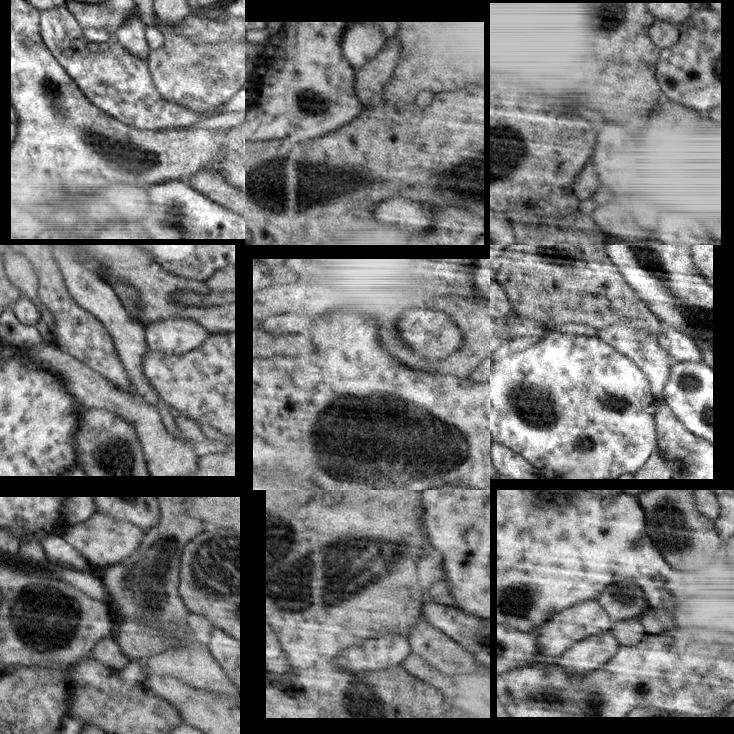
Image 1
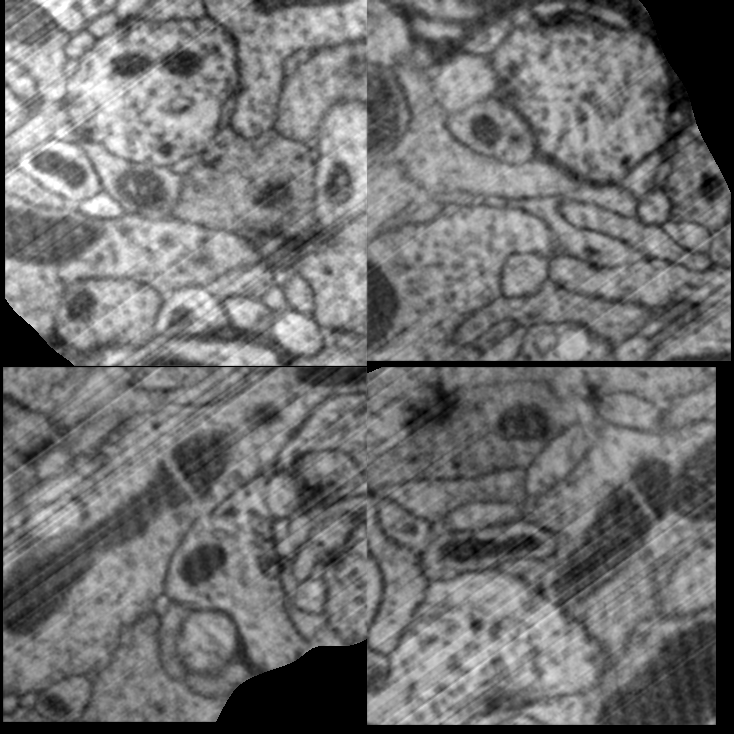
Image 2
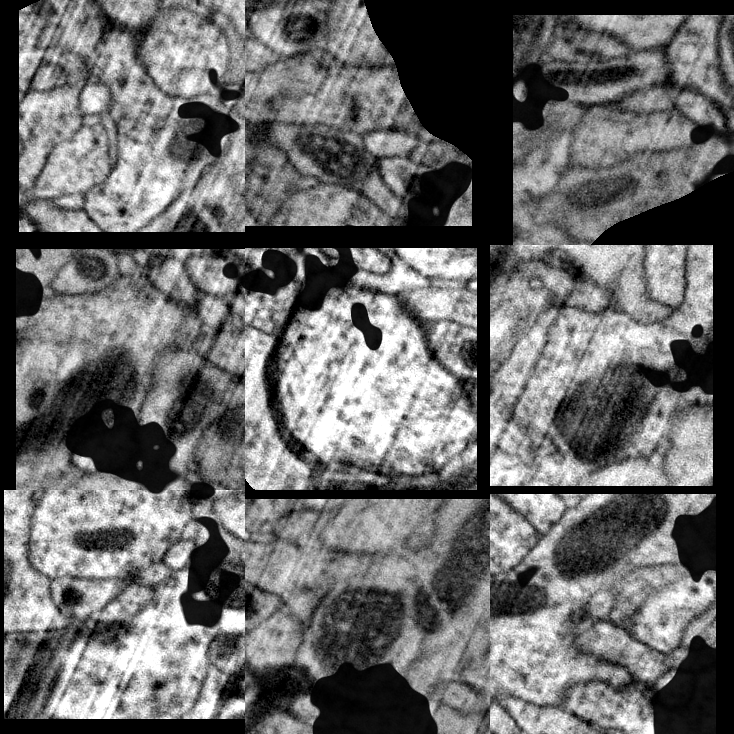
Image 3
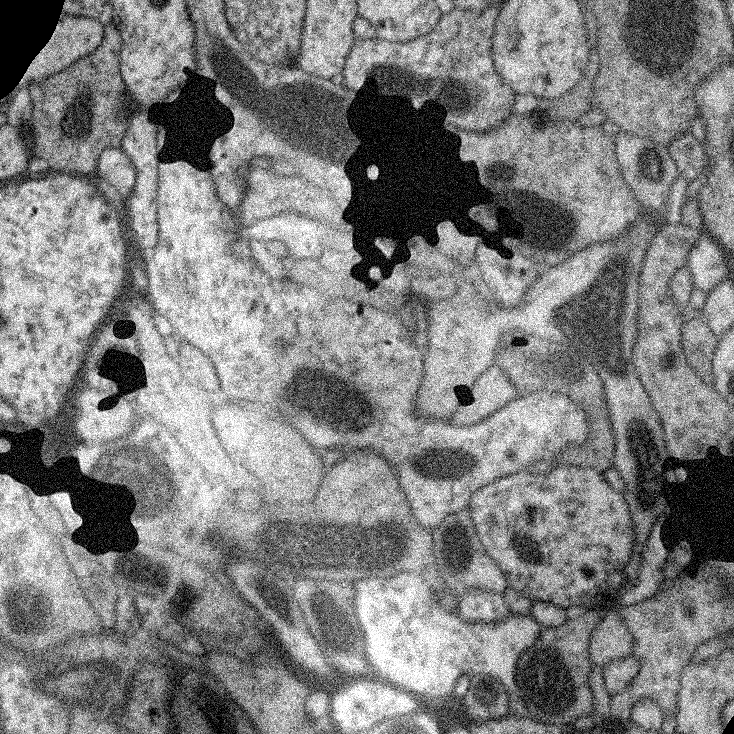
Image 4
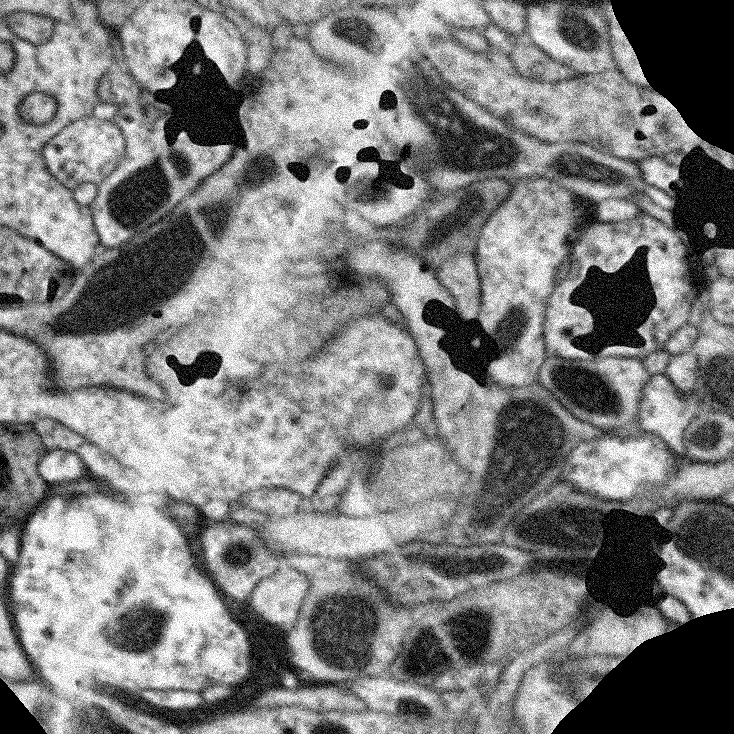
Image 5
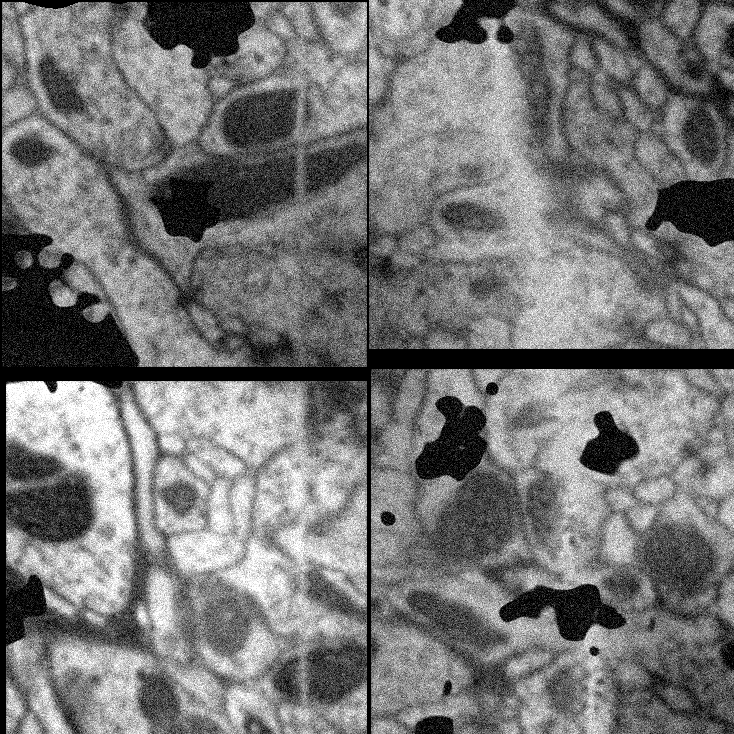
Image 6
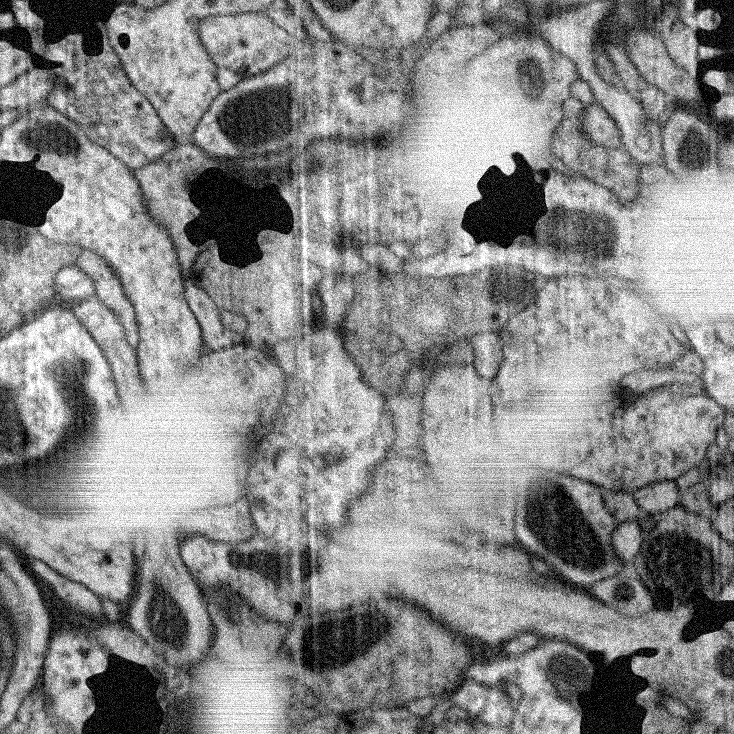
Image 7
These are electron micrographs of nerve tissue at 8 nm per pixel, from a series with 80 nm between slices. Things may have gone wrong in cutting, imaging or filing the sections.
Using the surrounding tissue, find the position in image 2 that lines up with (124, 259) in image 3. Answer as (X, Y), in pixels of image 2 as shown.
(25, 711)

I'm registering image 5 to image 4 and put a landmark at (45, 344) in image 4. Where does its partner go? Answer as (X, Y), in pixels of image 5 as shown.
(175, 616)

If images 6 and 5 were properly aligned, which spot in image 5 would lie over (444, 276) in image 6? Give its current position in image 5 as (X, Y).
(395, 251)

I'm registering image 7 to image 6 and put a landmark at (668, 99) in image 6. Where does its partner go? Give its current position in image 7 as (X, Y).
(668, 128)

